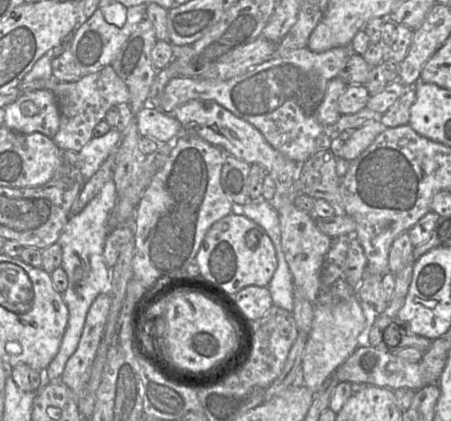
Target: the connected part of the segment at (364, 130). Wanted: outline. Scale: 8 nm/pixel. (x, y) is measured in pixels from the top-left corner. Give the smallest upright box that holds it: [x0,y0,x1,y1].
[329,119,387,162]

